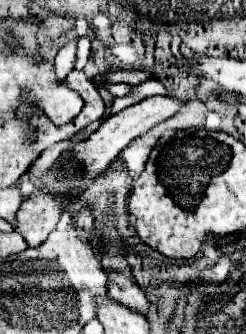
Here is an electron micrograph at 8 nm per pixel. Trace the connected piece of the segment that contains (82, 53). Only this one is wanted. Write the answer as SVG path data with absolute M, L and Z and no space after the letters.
M81 36L79 38L79 48L77 48L77 60L75 60L75 68L77 70L85 68L87 60L89 60L89 54L91 54L91 40L89 40L89 36Z

